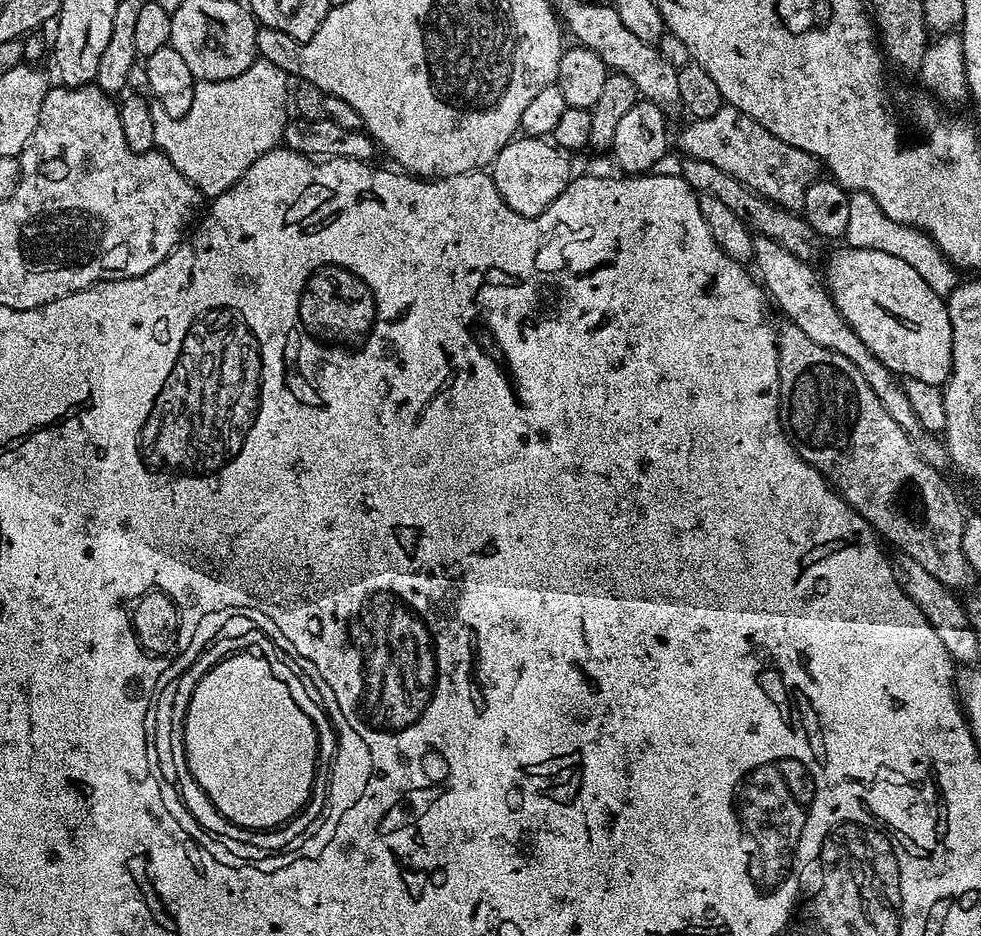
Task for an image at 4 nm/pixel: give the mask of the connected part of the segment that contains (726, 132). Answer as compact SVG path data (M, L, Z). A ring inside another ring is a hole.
M731 106L720 108L718 114L710 114L710 118L693 119L691 123L692 125L680 136L680 148L684 151L685 157L693 160L705 160L718 166L718 170L730 174L738 182L747 186L750 191L757 192L766 200L772 200L778 206L793 210L803 209L806 190L810 185L816 183L822 172L821 165L815 156L806 154L806 150L798 150L794 146L774 138L774 134L770 134L770 130L766 130L761 124L754 122L754 118L742 114Z

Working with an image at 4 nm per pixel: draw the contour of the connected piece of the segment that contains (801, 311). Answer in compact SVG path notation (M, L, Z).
M758 236L753 241L755 271L758 276L759 274L761 276L759 279L765 293L771 298L771 301L773 298L784 312L784 318L794 326L798 326L798 330L802 330L802 334L806 334L806 338L810 338L810 342L818 342L818 346L826 346L826 350L834 350L834 354L842 354L842 358L852 362L862 374L862 378L866 378L870 390L878 396L878 402L882 402L882 406L886 408L886 414L890 414L890 418L894 418L894 422L898 422L898 426L902 426L902 430L906 430L906 434L915 444L920 457L930 466L939 470L943 469L943 464L949 463L947 447L933 433L927 432L919 424L901 381L885 364L878 362L878 358L874 358L874 354L870 354L870 350L866 350L866 344L850 330L847 322L834 306L827 289L818 279L817 269L815 272L809 261L800 260L796 255L789 254L784 247L772 239Z

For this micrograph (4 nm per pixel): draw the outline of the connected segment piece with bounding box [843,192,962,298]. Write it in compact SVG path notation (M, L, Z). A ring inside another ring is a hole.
M864 192L850 195L850 218L843 239L849 248L882 250L886 254L894 254L894 258L902 258L902 262L907 262L926 281L926 286L930 286L930 290L934 290L939 296L947 298L956 285L961 283L962 276L956 265L942 255L940 248L925 232L886 218L886 214L882 214L880 207Z

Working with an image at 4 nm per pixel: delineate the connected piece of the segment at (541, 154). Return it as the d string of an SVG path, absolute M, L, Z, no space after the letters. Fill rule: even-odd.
M521 135L497 154L490 165L490 175L498 194L519 216L537 216L547 210L566 190L574 171L568 165L569 157L547 139Z

